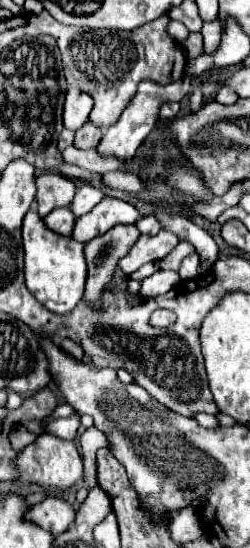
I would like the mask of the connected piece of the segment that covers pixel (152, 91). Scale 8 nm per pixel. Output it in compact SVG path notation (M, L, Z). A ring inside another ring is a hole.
M184 76L176 82L170 82L168 86L158 86L150 80L144 80L140 86L138 86L138 92L134 96L134 100L130 102L130 106L122 112L120 120L106 128L104 130L104 136L100 140L100 144L96 146L98 154L104 154L104 156L114 156L114 158L120 158L122 162L132 162L138 146L144 142L144 138L150 134L150 130L156 126L158 122L158 108L164 104L164 102L180 102L188 92L190 92L190 78Z

